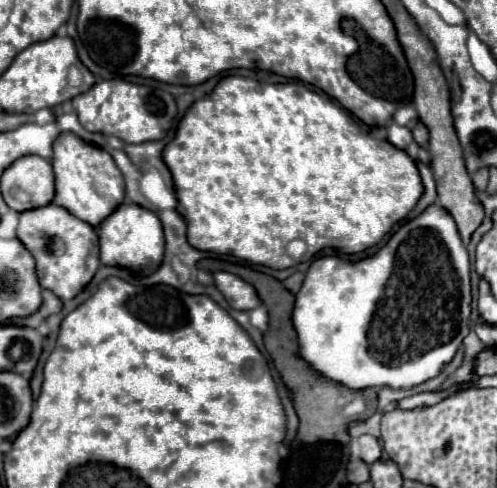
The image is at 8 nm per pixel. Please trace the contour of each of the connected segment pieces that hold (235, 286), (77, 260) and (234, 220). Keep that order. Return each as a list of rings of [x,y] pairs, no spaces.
[[[217,271],[213,273],[213,281],[215,281],[215,287],[223,293],[223,297],[233,309],[249,311],[261,305],[255,289],[249,283],[245,283],[241,277],[227,271]]]
[[[55,203],[19,213],[19,225],[15,235],[33,255],[41,287],[53,291],[63,301],[73,299],[91,281],[99,267],[95,229]]]
[[[229,75],[219,81],[213,93],[207,99],[201,99],[189,107],[185,117],[177,127],[175,139],[165,147],[165,165],[169,167],[179,199],[179,207],[187,221],[187,239],[189,245],[199,251],[213,251],[213,253],[229,253],[237,259],[249,261],[253,265],[265,265],[271,269],[287,269],[299,263],[311,261],[323,249],[335,249],[339,253],[355,255],[363,253],[365,249],[383,241],[383,237],[391,231],[395,223],[407,217],[409,211],[417,205],[423,195],[423,181],[417,169],[415,159],[407,153],[397,149],[385,139],[375,139],[365,133],[357,123],[349,117],[349,113],[329,95],[315,91],[311,87],[298,82],[291,83],[260,83],[247,77]]]

